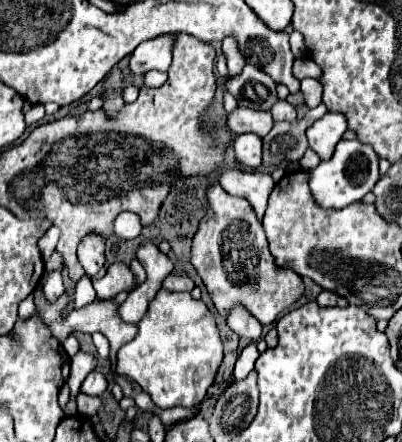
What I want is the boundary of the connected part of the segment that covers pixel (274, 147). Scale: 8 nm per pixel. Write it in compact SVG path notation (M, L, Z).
M321 104L305 114L301 120L279 122L273 130L263 138L263 166L277 166L287 162L297 162L307 150L305 130L319 118L323 118L327 108Z

